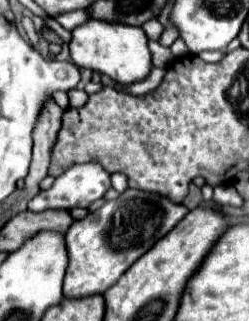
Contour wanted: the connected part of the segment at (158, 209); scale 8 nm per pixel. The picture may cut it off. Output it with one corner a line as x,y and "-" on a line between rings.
127,188
117,200
105,202
97,212
87,214
83,220
75,220
65,234
69,266
63,296
83,298
103,294
139,256
143,256
157,240
171,232
187,212
189,210
183,204
173,202
167,196

